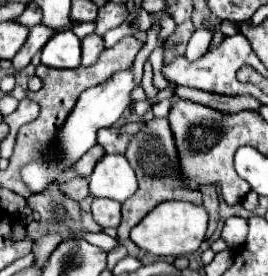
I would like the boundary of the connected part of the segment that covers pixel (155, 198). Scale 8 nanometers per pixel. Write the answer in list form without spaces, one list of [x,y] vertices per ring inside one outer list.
[[[153,118],[153,120],[145,120],[145,126],[131,138],[129,146],[127,146],[127,160],[133,166],[135,174],[137,174],[137,182],[139,188],[137,192],[123,202],[123,220],[119,226],[119,240],[127,240],[129,232],[133,226],[137,226],[145,214],[149,214],[157,204],[167,202],[167,200],[187,200],[193,204],[201,204],[201,192],[199,190],[189,190],[181,184],[179,176],[179,158],[177,158],[177,150],[173,144],[173,132],[169,128],[169,122],[165,118]]]

